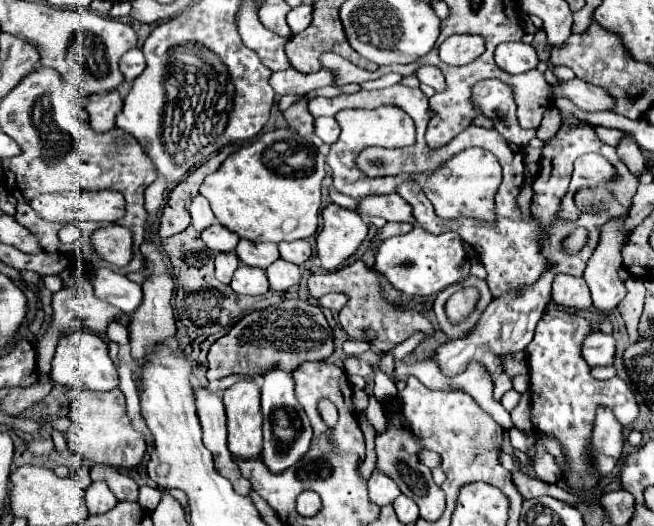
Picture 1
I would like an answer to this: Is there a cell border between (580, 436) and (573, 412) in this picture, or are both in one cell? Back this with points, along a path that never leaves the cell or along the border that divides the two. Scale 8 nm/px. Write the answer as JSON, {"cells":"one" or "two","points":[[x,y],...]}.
{"cells":"one","points":[[577,423]]}

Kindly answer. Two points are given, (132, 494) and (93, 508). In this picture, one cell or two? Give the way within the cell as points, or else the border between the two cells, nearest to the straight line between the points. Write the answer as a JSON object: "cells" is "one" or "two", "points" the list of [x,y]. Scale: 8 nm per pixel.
{"cells":"two","points":[[91,482],[106,482],[108,488],[110,488],[110,490],[112,491],[112,494],[114,494],[114,496],[119,501]]}

